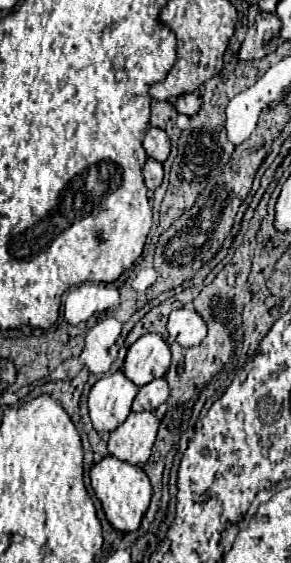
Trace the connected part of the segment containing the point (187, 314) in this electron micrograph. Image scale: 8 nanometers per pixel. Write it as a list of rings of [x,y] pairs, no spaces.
[[[185,306],[185,308],[175,308],[171,314],[169,314],[169,322],[167,322],[167,330],[169,330],[169,336],[179,342],[181,346],[185,348],[191,348],[191,346],[197,346],[205,336],[207,336],[207,326],[205,322],[201,320],[201,316]]]

